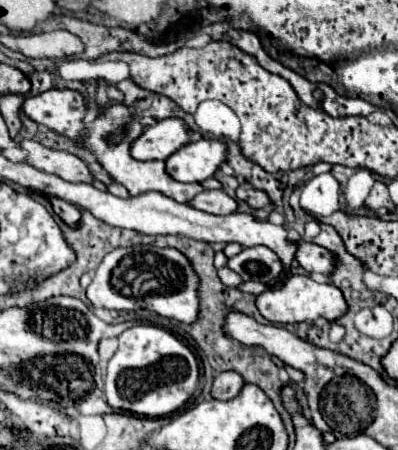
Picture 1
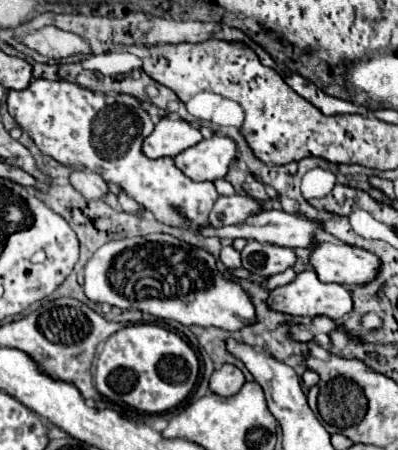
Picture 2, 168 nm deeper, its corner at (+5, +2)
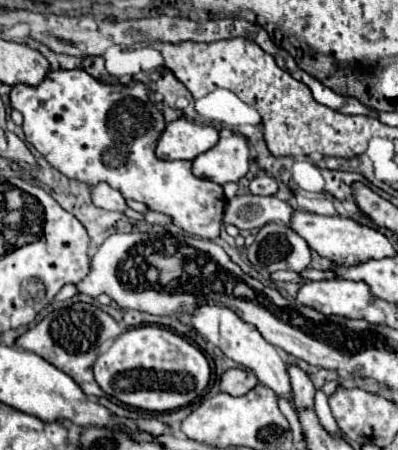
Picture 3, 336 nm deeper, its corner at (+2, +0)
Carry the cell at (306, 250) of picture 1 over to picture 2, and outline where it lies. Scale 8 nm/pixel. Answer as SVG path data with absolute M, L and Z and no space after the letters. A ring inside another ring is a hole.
M323 242L311 250L309 262L323 282L337 284L367 284L375 278L379 268L379 258L363 248L349 244Z

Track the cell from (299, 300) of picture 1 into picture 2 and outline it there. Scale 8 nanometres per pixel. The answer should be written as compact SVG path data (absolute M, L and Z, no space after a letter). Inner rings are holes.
M301 272L297 278L281 288L275 288L269 292L267 304L273 312L283 312L291 316L303 316L303 318L315 318L315 316L327 316L333 320L341 320L345 314L353 310L351 294L343 284L325 284L317 278L317 274L311 272Z

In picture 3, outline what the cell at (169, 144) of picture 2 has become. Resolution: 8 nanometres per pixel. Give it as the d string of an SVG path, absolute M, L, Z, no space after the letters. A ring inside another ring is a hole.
M178 118L160 136L156 156L162 160L194 160L218 142L218 130L208 124Z

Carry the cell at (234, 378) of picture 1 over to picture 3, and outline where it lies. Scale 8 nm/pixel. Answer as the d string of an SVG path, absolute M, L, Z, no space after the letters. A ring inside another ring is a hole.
M234 368L234 370L226 370L220 382L220 390L228 392L232 396L244 396L248 394L254 386L258 384L258 378L254 378L252 370L242 370L242 368Z

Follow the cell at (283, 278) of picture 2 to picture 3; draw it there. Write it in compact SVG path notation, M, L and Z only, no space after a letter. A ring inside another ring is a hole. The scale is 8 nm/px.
M308 268L306 272L302 272L302 276L304 276L304 280L324 280L324 278L338 280L338 276L336 276L336 272L332 268L328 268L328 270L312 270L312 268Z

